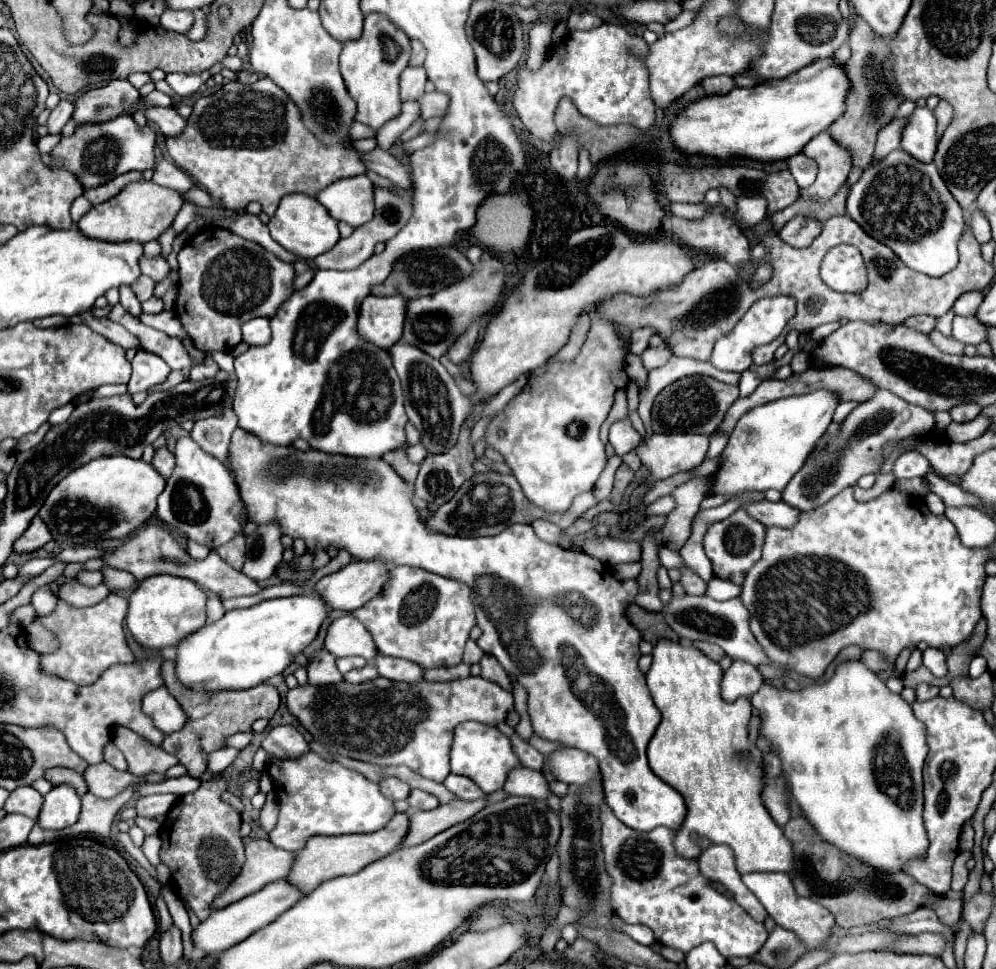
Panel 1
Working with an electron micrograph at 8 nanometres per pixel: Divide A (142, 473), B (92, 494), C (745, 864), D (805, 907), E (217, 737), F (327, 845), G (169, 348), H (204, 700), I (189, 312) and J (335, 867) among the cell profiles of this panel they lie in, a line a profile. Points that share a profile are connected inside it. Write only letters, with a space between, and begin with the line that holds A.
A B
C
D
E H
F J
G
I

